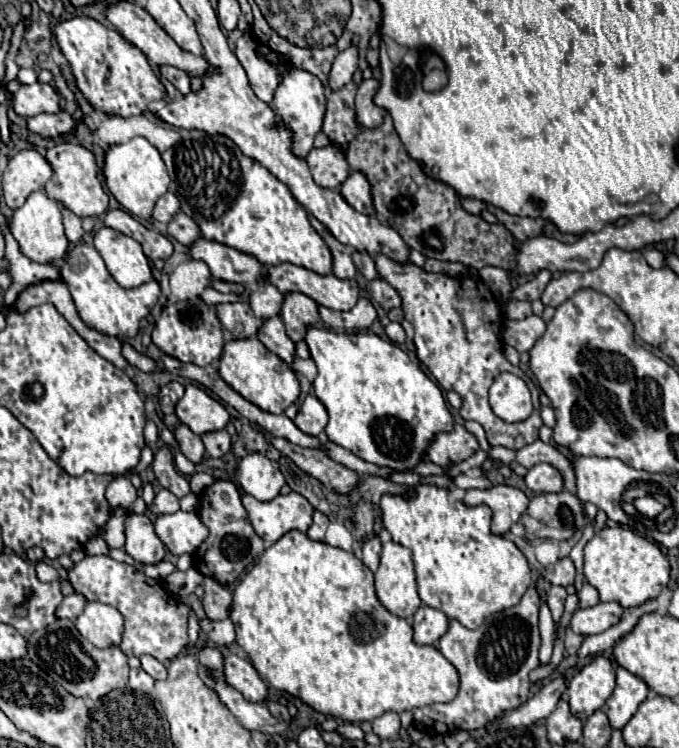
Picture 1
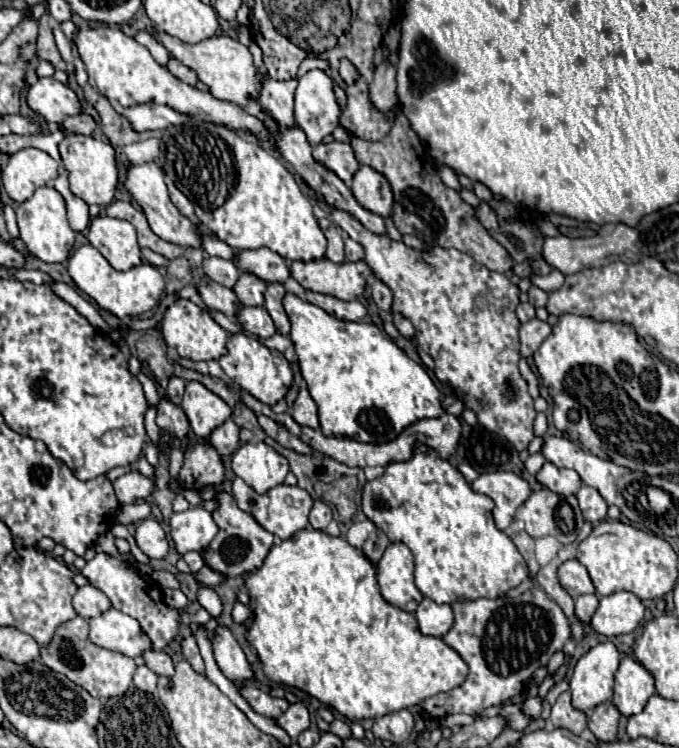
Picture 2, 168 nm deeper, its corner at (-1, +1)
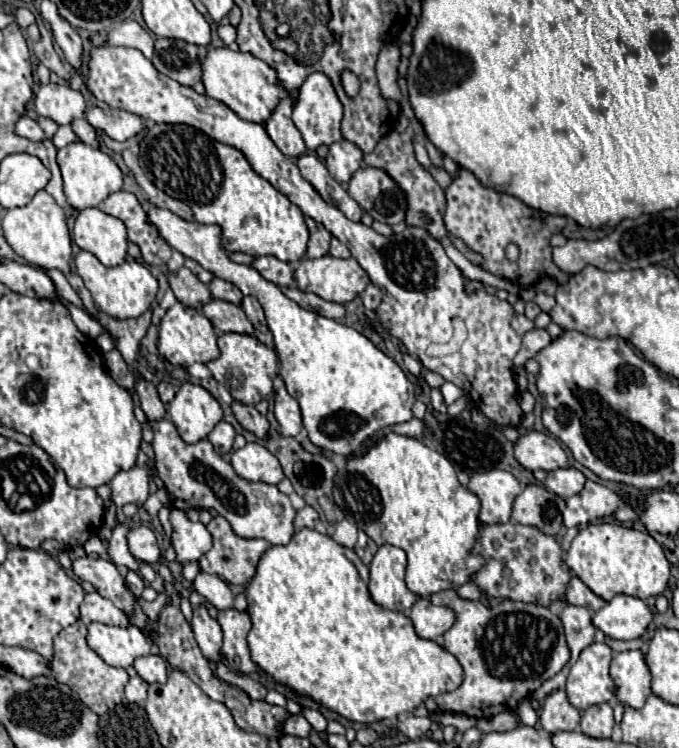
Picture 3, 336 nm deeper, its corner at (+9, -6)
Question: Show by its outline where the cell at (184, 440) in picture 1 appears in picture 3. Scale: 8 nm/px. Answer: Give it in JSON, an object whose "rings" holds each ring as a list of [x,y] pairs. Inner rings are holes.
{"rings":[[[136,377],[134,389],[136,389],[136,393],[138,393],[140,407],[142,407],[142,411],[146,413],[146,417],[148,417],[150,421],[164,419],[166,407],[164,407],[164,403],[162,403],[160,397],[158,397],[156,387],[154,387],[150,381],[146,381],[144,377]]]}

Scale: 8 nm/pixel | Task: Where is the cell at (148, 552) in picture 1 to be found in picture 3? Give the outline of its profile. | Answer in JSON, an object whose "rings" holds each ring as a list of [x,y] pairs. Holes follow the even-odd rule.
{"rings":[[[140,525],[140,527],[134,527],[130,533],[128,533],[128,547],[130,547],[130,553],[138,559],[138,561],[144,561],[144,563],[158,563],[160,559],[160,549],[158,549],[158,543],[156,543],[156,537],[154,533]]]}

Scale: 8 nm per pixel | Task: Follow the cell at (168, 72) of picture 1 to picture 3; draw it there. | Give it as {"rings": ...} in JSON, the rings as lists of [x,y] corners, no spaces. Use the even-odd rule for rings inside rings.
{"rings":[[[158,37],[154,41],[154,55],[152,63],[154,67],[168,75],[170,79],[182,83],[182,85],[196,85],[202,75],[200,63],[204,61],[204,55],[208,53],[206,47],[190,45],[176,39],[164,39]]]}

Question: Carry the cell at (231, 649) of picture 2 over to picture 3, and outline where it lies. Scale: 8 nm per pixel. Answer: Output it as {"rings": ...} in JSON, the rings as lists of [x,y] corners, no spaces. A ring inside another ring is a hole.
{"rings":[[[204,605],[194,607],[194,615],[192,615],[192,631],[196,635],[198,647],[204,653],[206,659],[210,659],[212,663],[220,661],[220,645],[222,645],[222,627],[216,619],[212,619],[208,615],[208,609]]]}

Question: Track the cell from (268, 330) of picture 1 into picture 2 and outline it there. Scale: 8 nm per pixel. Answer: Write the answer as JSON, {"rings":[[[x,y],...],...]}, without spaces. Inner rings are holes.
{"rings":[[[242,306],[236,320],[242,324],[242,328],[248,334],[254,334],[254,336],[260,336],[260,338],[270,338],[270,336],[276,334],[274,322],[270,320],[270,314],[266,312],[266,308]]]}

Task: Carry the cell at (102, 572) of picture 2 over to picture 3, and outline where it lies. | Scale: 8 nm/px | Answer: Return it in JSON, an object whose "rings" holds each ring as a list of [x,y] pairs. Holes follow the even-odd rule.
{"rings":[[[90,557],[74,559],[72,571],[82,581],[92,583],[102,597],[110,599],[116,607],[120,607],[122,611],[132,615],[134,595],[130,593],[130,589],[124,583],[124,577],[118,573],[116,565],[110,559],[102,559],[102,557],[98,557],[98,559],[90,559]]]}

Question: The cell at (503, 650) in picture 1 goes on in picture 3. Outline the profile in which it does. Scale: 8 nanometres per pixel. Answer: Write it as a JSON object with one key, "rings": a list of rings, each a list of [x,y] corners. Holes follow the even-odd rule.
{"rings":[[[454,589],[434,593],[430,601],[456,611],[456,623],[444,633],[444,647],[464,667],[464,681],[456,691],[426,699],[426,709],[430,713],[454,711],[482,719],[494,713],[512,711],[518,701],[560,673],[570,659],[562,621],[548,607],[508,599],[490,605],[466,601],[460,599]]]}

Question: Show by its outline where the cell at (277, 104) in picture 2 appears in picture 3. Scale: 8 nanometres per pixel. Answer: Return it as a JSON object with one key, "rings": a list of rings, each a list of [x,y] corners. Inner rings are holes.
{"rings":[[[290,97],[280,101],[280,105],[272,113],[270,121],[266,123],[266,131],[284,155],[296,159],[296,157],[306,153],[304,139],[302,139],[300,131],[296,131],[296,125],[292,123],[292,101],[290,101]]]}

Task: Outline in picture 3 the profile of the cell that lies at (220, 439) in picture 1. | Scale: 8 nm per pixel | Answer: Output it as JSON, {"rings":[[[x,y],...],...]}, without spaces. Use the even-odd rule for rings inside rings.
{"rings":[[[220,421],[212,433],[208,435],[210,443],[214,445],[214,449],[220,453],[220,455],[226,455],[230,449],[232,449],[232,443],[234,443],[234,437],[236,437],[236,431],[230,423],[226,421]]]}

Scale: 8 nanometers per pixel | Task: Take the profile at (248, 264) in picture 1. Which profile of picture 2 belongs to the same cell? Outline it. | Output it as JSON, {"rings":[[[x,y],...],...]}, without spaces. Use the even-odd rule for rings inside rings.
{"rings":[[[268,248],[240,250],[236,254],[236,264],[244,272],[254,274],[264,282],[286,282],[286,278],[290,276],[286,260]]]}

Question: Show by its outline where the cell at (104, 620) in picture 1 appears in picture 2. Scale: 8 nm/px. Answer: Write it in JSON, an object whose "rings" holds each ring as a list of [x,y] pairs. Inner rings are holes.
{"rings":[[[114,608],[102,612],[96,618],[90,618],[88,624],[90,624],[90,640],[96,646],[122,652],[130,658],[150,648],[150,640],[142,634],[140,624]]]}

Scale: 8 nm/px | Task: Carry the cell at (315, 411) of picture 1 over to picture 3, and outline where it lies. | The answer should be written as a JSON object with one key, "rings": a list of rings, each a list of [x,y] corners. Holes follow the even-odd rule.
{"rings":[[[284,385],[276,387],[274,395],[274,415],[276,421],[280,423],[280,433],[282,435],[298,435],[302,429],[302,419],[300,419],[300,407],[296,399],[292,399],[286,391]]]}

